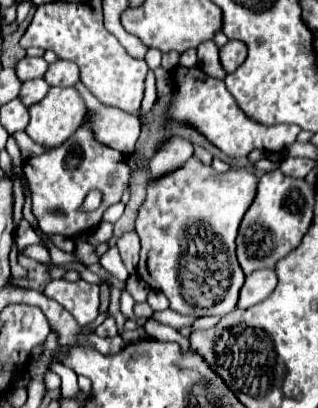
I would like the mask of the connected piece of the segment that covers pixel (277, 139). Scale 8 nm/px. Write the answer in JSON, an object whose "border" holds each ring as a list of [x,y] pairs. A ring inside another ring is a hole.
{"border":[[[177,65],[173,69],[173,77],[181,77],[181,84],[177,84],[173,91],[173,98],[168,110],[168,117],[174,121],[184,121],[187,125],[191,125],[193,129],[197,129],[209,143],[213,143],[217,149],[221,149],[227,157],[231,159],[241,159],[241,157],[247,157],[253,149],[263,149],[267,153],[281,153],[283,149],[287,149],[295,137],[301,133],[301,129],[297,125],[261,125],[253,119],[249,119],[245,115],[245,111],[237,105],[237,101],[233,99],[233,95],[227,91],[225,83],[221,79],[215,79],[215,77],[209,77],[205,75],[199,67],[183,67],[183,65]]]}

